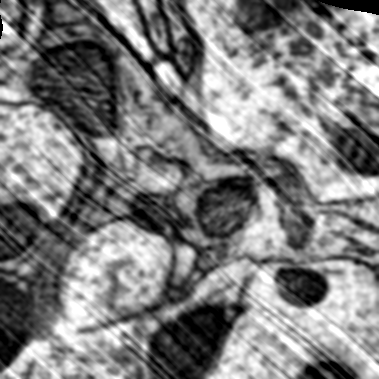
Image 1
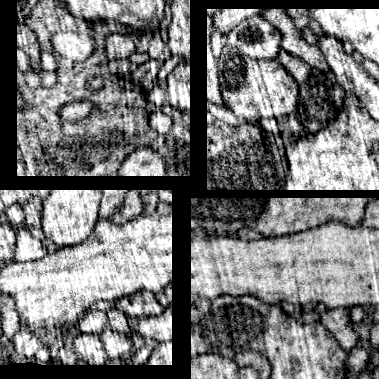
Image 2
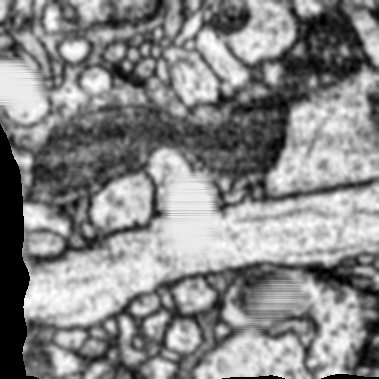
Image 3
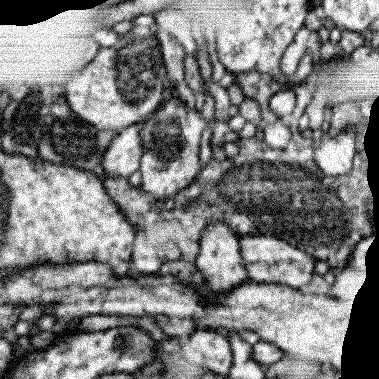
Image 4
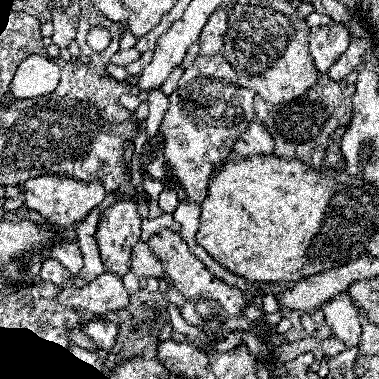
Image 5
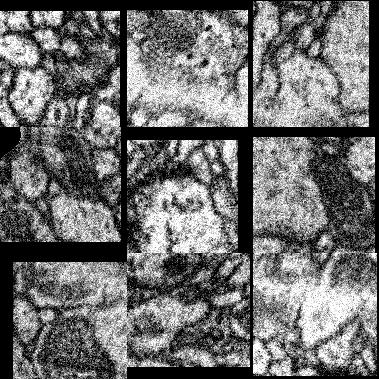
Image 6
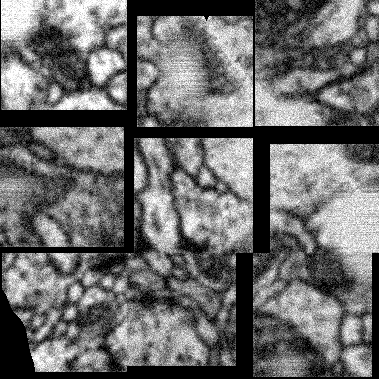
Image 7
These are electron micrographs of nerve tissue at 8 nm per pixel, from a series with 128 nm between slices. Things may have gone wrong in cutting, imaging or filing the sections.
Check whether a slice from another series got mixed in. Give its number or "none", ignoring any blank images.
1

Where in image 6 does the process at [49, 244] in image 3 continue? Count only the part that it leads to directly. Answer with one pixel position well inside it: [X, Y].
[29, 173]

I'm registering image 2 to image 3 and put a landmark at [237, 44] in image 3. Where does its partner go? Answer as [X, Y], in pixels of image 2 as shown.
[238, 95]

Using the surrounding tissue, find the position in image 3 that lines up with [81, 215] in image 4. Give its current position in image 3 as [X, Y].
[299, 151]

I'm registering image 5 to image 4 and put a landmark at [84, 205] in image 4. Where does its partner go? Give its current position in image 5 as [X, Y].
[267, 183]

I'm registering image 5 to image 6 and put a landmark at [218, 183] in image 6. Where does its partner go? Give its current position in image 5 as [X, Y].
[163, 40]

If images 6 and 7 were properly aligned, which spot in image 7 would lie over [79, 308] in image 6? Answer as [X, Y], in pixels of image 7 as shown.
[260, 294]

